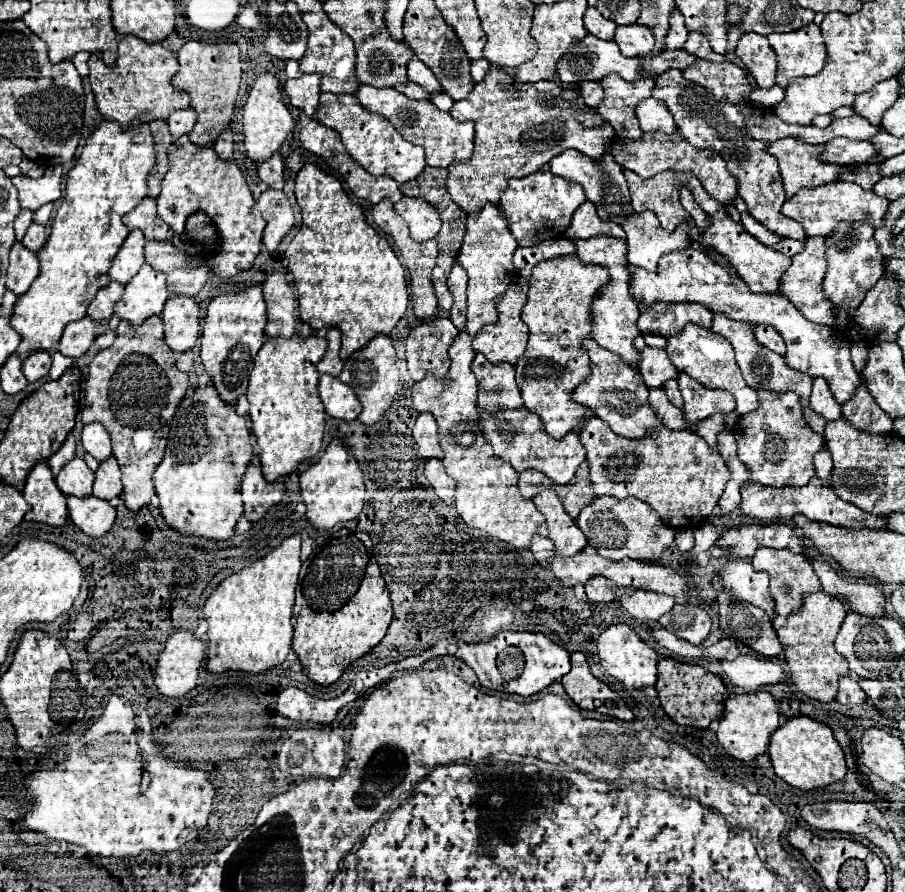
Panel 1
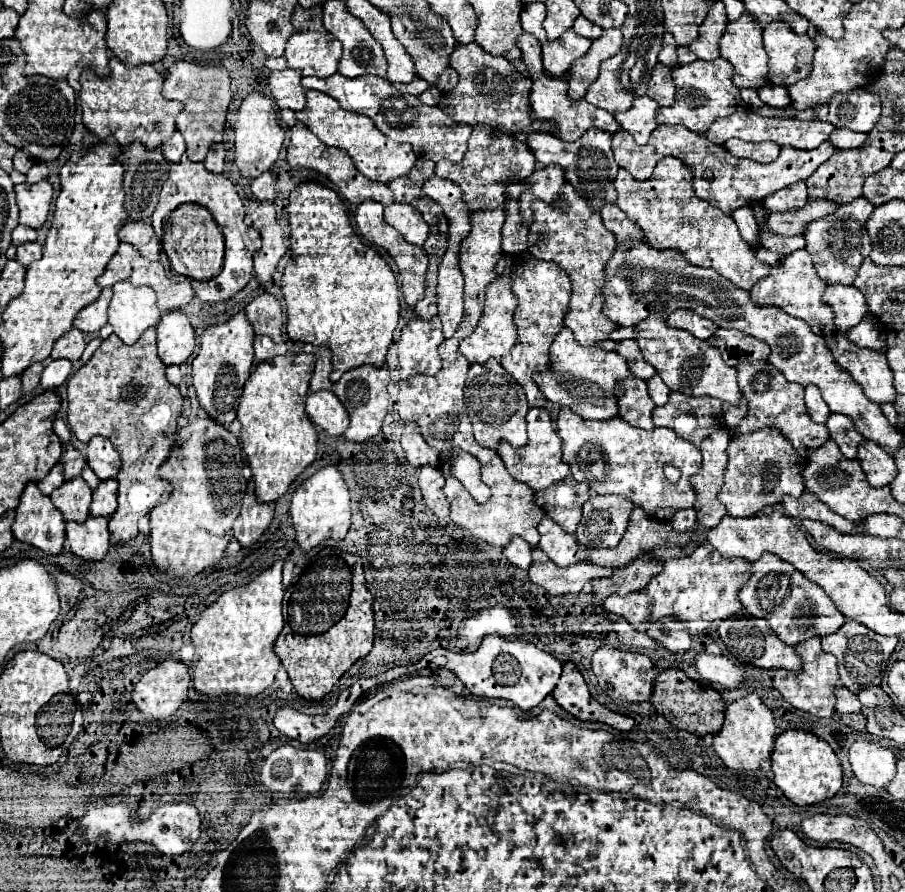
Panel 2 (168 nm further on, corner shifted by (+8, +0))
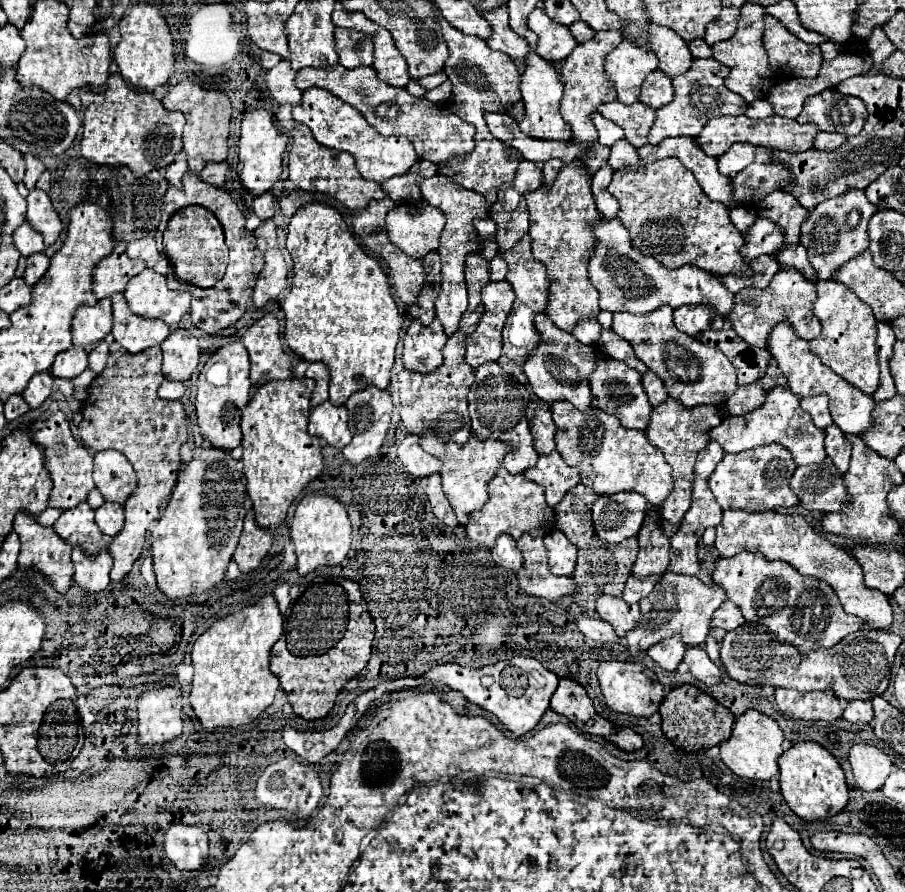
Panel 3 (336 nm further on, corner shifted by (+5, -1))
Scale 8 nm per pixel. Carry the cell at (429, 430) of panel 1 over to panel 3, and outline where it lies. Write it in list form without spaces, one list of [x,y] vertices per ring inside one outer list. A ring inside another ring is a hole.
[[[414,434],[406,436],[406,438],[400,442],[400,446],[398,446],[398,460],[400,460],[400,462],[406,466],[406,470],[408,470],[410,474],[414,474],[416,478],[426,478],[426,476],[430,476],[430,474],[440,472],[440,468],[442,468],[442,462],[440,462],[436,456],[424,452],[424,450],[418,446],[418,436],[414,436]]]

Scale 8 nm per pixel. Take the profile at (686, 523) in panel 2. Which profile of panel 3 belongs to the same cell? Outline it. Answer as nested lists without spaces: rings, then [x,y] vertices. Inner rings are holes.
[[[668,398],[662,402],[658,408],[652,410],[650,424],[646,428],[646,438],[650,444],[654,444],[666,458],[666,462],[674,468],[672,478],[674,478],[674,490],[662,504],[662,518],[670,524],[680,524],[682,516],[690,508],[692,502],[692,482],[694,482],[694,462],[696,456],[706,444],[710,444],[708,430],[718,426],[722,422],[718,408],[714,406],[696,406],[696,408],[684,408],[682,404],[676,404],[674,398]]]

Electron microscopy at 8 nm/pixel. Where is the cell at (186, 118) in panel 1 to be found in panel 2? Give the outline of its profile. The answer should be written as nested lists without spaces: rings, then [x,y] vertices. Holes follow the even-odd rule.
[[[175,129],[175,133],[171,135],[171,139],[169,139],[167,143],[163,143],[161,151],[163,151],[163,155],[165,155],[167,161],[177,163],[177,161],[181,159],[181,155],[185,153],[185,141],[183,141],[183,135]]]

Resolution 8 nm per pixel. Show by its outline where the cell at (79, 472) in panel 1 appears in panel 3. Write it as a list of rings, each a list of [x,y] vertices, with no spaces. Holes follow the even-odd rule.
[[[78,504],[76,508],[62,512],[54,524],[54,532],[64,542],[70,542],[72,548],[84,550],[84,554],[100,554],[108,546],[94,522],[94,510],[88,504]]]

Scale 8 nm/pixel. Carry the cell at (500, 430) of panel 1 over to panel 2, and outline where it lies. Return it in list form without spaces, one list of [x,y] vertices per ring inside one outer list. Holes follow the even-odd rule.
[[[529,409],[527,413],[527,433],[529,441],[523,447],[511,447],[511,443],[499,443],[497,453],[501,455],[507,471],[521,483],[527,483],[533,491],[547,489],[549,485],[565,479],[569,475],[567,463],[563,463],[563,447],[561,439],[557,435],[557,429],[553,427],[553,421],[547,413],[547,409]]]

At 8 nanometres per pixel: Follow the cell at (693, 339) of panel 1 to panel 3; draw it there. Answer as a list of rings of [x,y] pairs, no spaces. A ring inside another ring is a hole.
[[[662,304],[650,314],[630,314],[630,312],[616,312],[612,330],[628,340],[636,352],[636,356],[662,378],[668,394],[684,404],[684,408],[694,408],[702,404],[720,406],[728,400],[728,396],[734,394],[738,388],[736,384],[736,372],[730,360],[718,352],[716,348],[710,348],[702,344],[698,338],[686,336],[678,328],[674,328],[672,322],[672,308]]]

